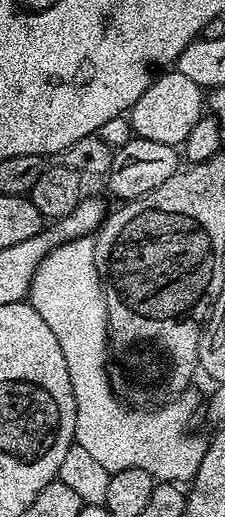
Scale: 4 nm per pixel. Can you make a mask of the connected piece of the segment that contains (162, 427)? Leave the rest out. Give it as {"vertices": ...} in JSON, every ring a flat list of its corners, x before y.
{"vertices":[[91,236,63,241,48,252,46,259,42,259,30,290,30,304,34,311,38,311,38,315,42,315,42,319,46,319,46,327,54,331,58,347,62,347,62,355,66,355,66,371,70,371,70,387,74,391,76,404,75,444,87,450,109,474,127,469,141,469,160,483,191,482,202,463,206,448,205,438,188,433,192,416,196,413,195,399,188,397,189,395,180,395,169,400,172,402,165,409,152,409,149,413,143,413,140,409,127,409,112,394,112,385,108,382,108,304,104,298,104,288,100,286,98,267,94,263,95,246,95,240]]}

